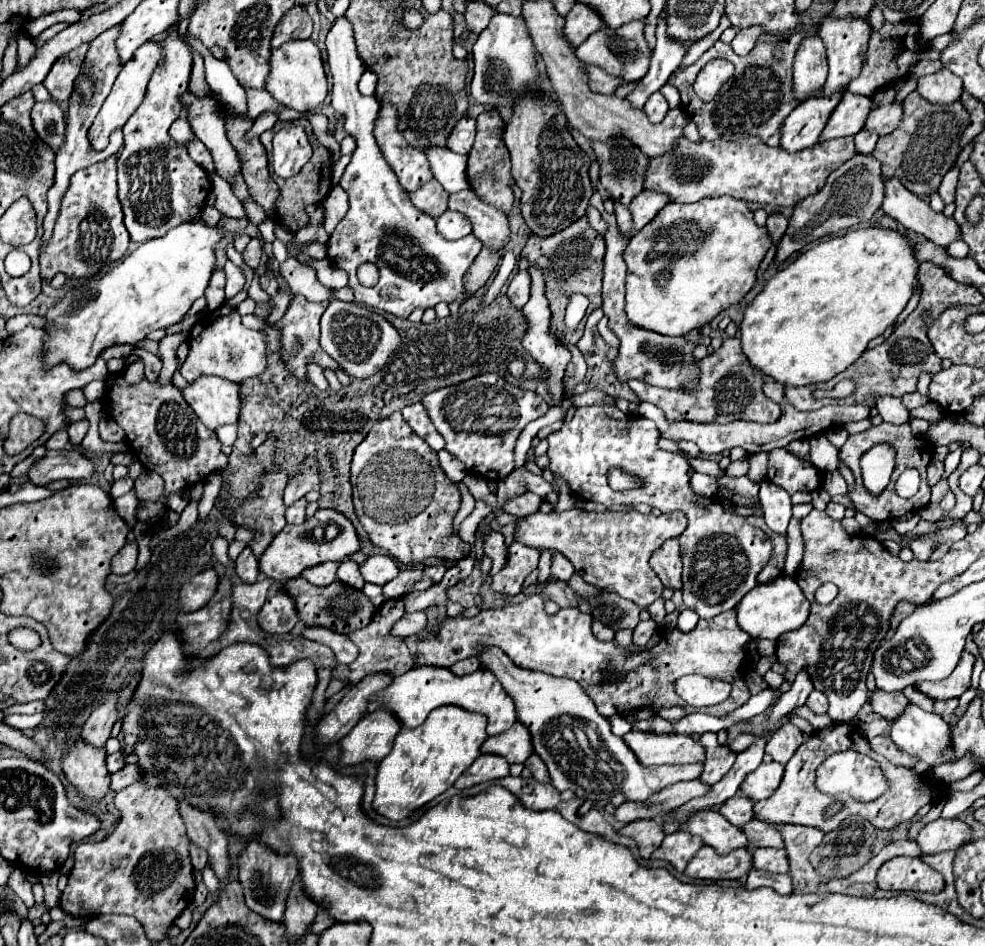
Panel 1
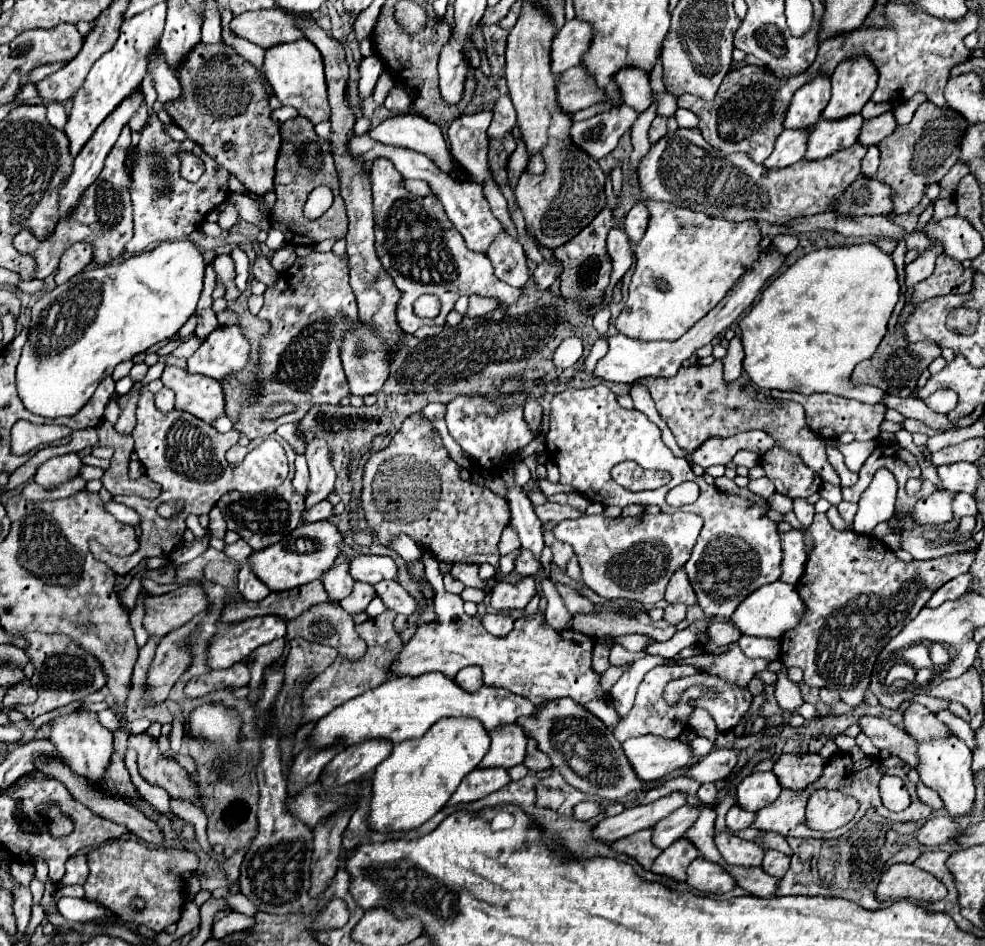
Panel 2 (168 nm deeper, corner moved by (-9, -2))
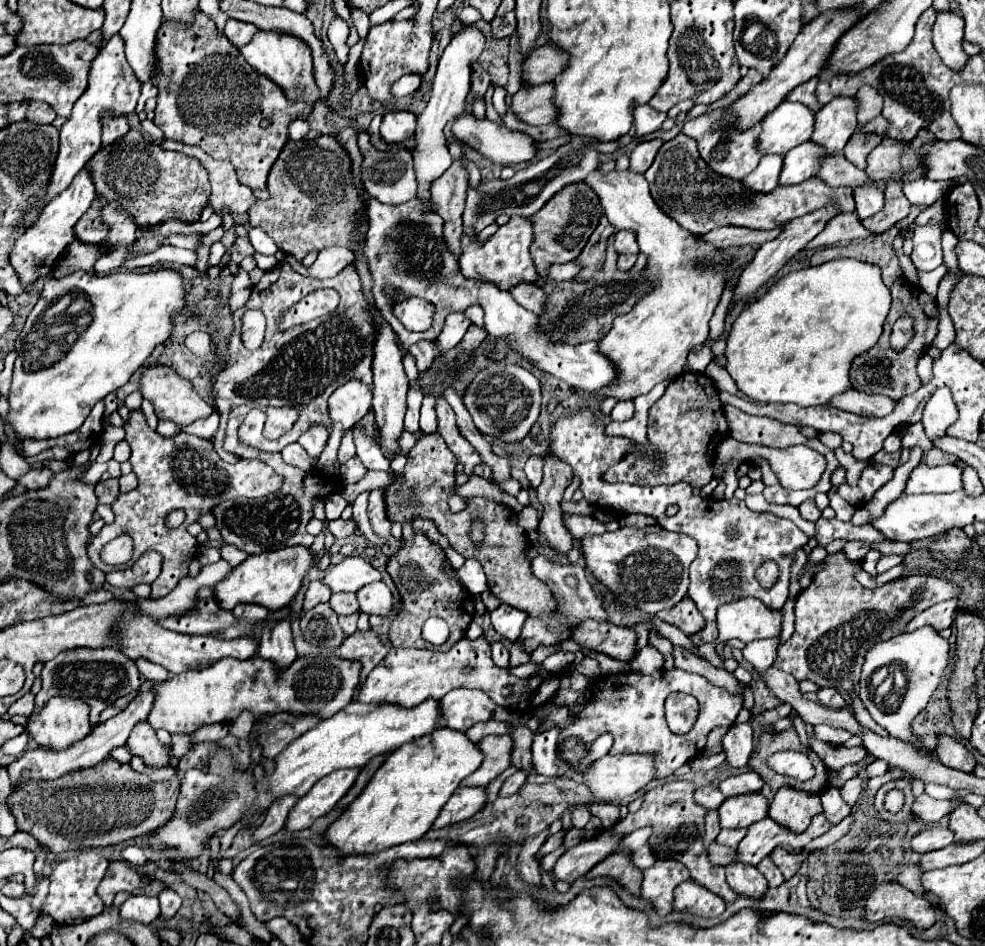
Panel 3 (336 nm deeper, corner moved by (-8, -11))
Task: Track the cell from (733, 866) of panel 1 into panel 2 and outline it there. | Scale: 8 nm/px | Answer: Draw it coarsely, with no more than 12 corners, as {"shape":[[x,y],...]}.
{"shape":[[696,858],[686,884],[708,894],[726,894],[736,884],[708,860]]}

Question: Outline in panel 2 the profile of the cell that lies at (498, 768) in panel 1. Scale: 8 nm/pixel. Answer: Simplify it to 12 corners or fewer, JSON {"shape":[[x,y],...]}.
{"shape":[[504,768],[472,770],[446,806],[480,800],[510,782]]}

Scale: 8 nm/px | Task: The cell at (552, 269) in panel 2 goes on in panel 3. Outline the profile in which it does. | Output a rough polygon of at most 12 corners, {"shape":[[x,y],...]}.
{"shape":[[573,263],[553,265],[549,277],[553,281],[569,281],[579,267]]}

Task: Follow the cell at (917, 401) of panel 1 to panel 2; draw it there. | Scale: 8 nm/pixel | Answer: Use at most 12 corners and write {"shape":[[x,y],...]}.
{"shape":[[936,390],[926,406],[948,414],[956,408],[958,396],[952,390]]}

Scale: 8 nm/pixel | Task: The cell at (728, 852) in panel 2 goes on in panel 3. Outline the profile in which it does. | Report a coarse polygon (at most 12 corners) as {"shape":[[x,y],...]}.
{"shape":[[725,865],[727,883],[739,895],[757,899],[767,879],[753,865]]}

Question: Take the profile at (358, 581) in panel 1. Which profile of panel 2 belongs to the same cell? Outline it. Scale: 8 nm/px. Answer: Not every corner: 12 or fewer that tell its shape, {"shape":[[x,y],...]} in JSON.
{"shape":[[354,584],[354,592],[340,602],[348,614],[364,612],[374,598],[374,588]]}

